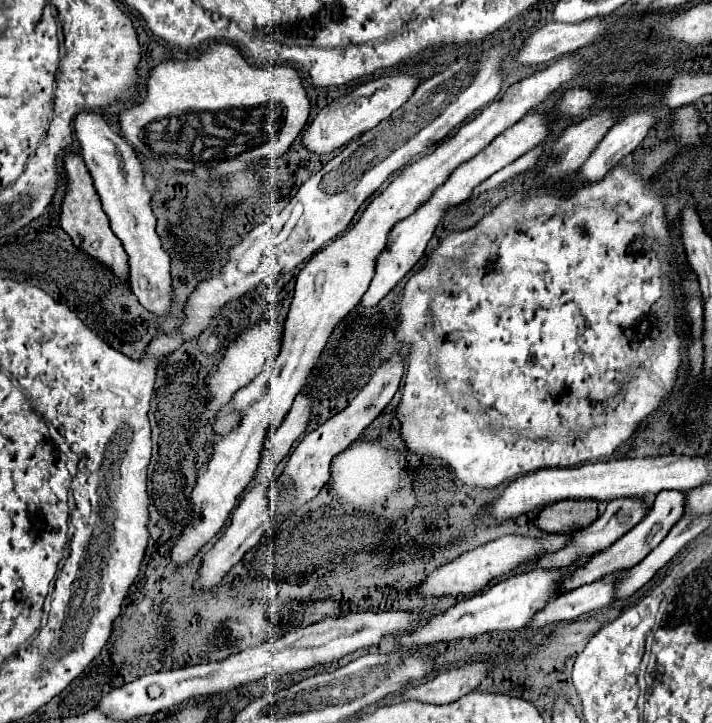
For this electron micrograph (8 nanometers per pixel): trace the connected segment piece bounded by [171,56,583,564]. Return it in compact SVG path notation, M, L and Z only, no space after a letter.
M565 56L563 60L547 66L545 70L513 84L507 88L507 92L499 98L499 100L493 100L489 106L485 106L473 120L465 122L455 136L447 138L445 142L441 142L431 154L415 160L413 164L405 166L371 202L369 206L365 208L365 212L359 216L357 222L353 222L349 226L347 232L343 232L341 236L337 236L333 242L329 242L323 250L319 250L307 264L305 268L301 270L299 278L297 278L297 286L295 286L295 296L293 296L293 302L291 302L291 310L289 310L289 316L287 316L287 322L285 322L285 334L283 334L283 346L281 346L281 354L277 356L277 360L273 364L270 370L263 370L259 373L259 376L255 376L247 386L239 388L233 398L231 398L231 408L233 412L239 414L239 424L225 436L221 436L213 448L213 458L207 466L207 470L197 478L197 484L193 488L193 506L195 506L195 512L197 512L197 520L193 520L181 534L179 542L175 544L175 548L171 550L171 560L175 564L183 564L187 560L191 560L195 556L195 552L209 540L213 538L219 528L223 526L223 522L227 520L227 516L231 514L231 510L235 508L235 502L239 498L239 494L251 484L255 472L257 472L257 464L261 460L261 452L263 452L263 444L265 444L265 438L271 430L279 428L279 424L285 420L287 412L291 410L293 406L293 400L295 396L299 394L299 390L305 386L305 380L315 364L315 360L319 358L327 338L329 338L329 332L335 328L337 320L345 318L347 312L357 306L361 302L361 296L367 292L371 280L373 280L373 274L375 274L375 262L377 262L377 256L385 250L387 246L387 238L389 238L389 232L391 228L405 220L407 216L411 216L421 204L425 204L425 200L429 200L429 196L433 196L433 192L445 184L445 180L451 176L451 172L461 166L463 162L471 160L473 156L477 156L489 142L493 142L493 138L497 138L501 132L505 132L509 126L513 126L515 122L519 122L531 108L535 108L537 104L541 104L547 96L551 96L553 92L557 92L563 84L567 84L575 74L579 74L579 68L581 68L581 60L575 58L575 56Z

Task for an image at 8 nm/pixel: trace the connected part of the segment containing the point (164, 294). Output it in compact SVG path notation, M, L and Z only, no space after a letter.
M81 112L75 118L75 136L81 144L81 154L93 178L93 186L101 198L103 210L111 220L111 230L123 242L123 248L129 256L129 268L133 266L131 276L131 290L141 302L155 316L169 314L173 308L173 288L171 288L171 274L169 274L169 256L161 246L161 238L155 232L155 214L151 212L151 196L143 188L143 170L135 150L115 134L105 118L97 112Z

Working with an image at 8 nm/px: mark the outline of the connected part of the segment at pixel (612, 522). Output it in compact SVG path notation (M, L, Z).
M641 498L611 500L603 516L583 528L577 536L577 552L593 552L593 548L609 548L617 538L627 534L641 518L645 518L649 504Z

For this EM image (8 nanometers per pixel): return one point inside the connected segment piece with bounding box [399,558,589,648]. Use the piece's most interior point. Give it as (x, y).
(510, 604)

